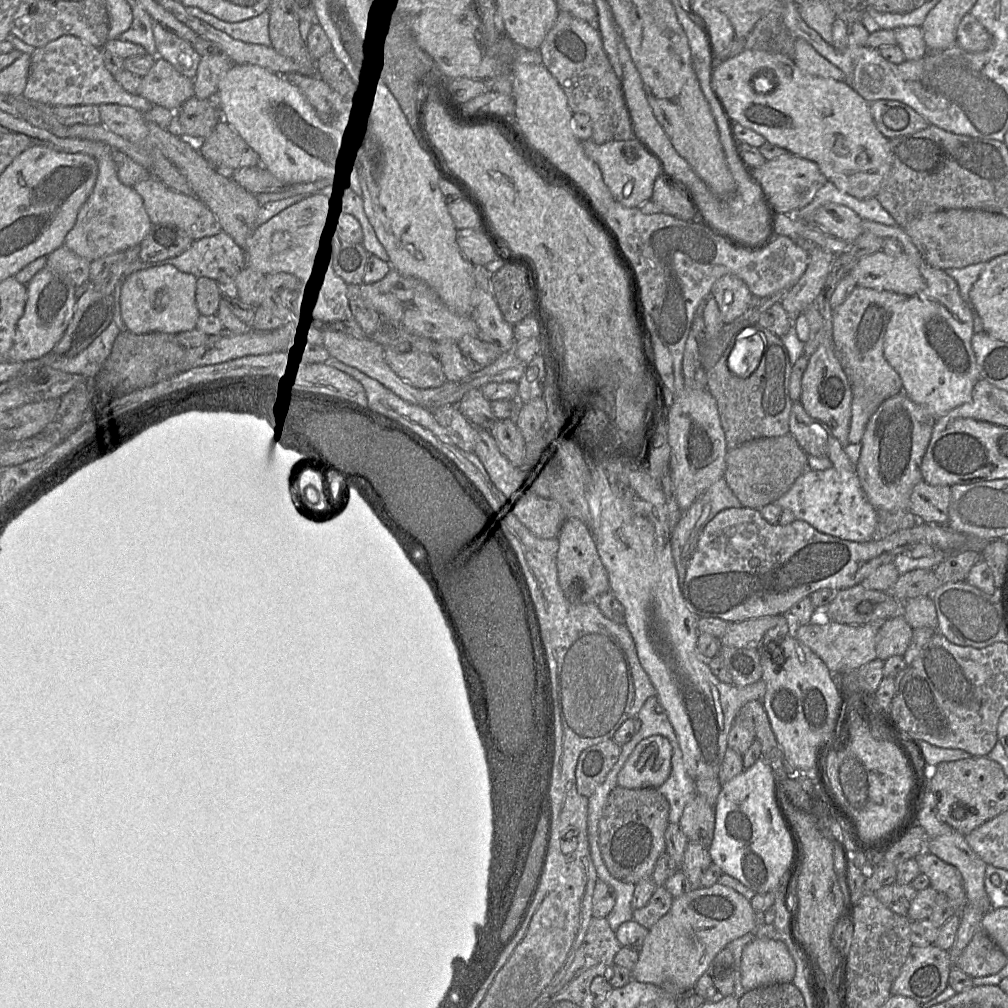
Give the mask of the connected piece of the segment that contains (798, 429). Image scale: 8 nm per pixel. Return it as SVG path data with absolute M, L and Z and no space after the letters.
M800 401L793 402L790 412L789 433L794 436L807 455L827 456L828 437L831 432L828 426L823 424L821 421L810 417Z

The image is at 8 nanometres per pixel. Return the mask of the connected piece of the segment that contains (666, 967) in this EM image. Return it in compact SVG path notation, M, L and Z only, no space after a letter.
M718 883L708 888L692 889L684 895L674 898L668 913L649 929L645 940L638 949L639 958L631 971L632 979L657 985L675 998L689 988L694 988L697 980L707 970L714 957L728 943L753 932L755 928L755 911L752 909L750 901L733 889Z

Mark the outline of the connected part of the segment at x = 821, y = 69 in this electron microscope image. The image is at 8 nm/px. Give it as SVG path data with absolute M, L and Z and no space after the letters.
M797 37L794 42L792 59L804 73L845 81L844 73L829 60L819 54L805 39Z

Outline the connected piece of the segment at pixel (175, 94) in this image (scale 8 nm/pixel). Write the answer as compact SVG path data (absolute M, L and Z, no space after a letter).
M157 58L155 65L144 76L137 89L137 94L153 104L168 109L176 109L189 100L194 94L194 81L180 74L176 68L167 60Z

